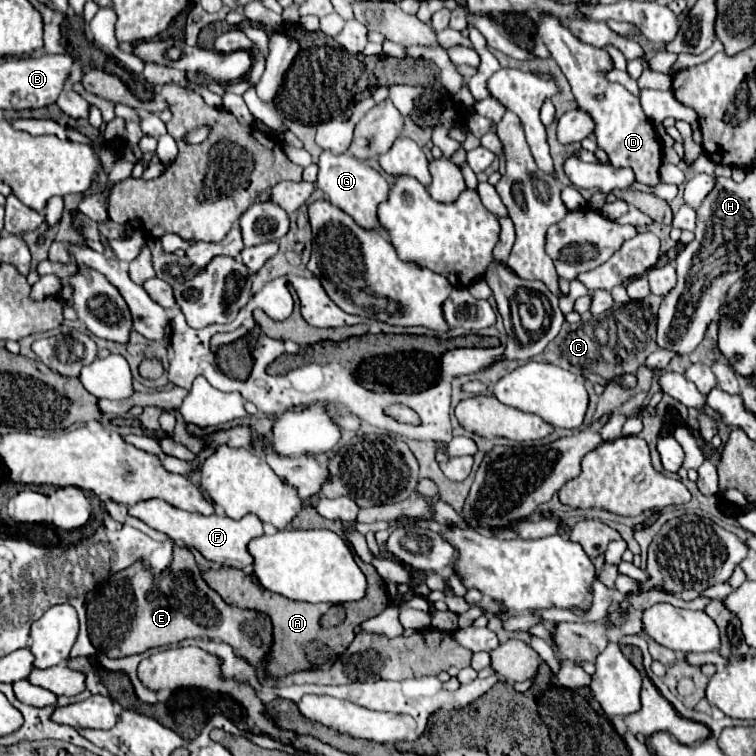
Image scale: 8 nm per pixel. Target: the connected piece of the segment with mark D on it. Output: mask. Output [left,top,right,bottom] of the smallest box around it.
[538,15,662,185]

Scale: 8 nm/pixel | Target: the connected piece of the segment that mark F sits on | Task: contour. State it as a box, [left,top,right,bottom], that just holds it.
[128,499,262,569]

